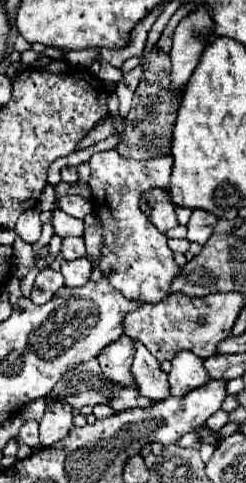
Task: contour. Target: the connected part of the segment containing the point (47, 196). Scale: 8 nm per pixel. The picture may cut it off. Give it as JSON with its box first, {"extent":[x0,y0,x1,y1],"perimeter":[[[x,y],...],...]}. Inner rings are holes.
{"extent":[38,185,56,211],"perimeter":[[[46,185],[44,191],[42,191],[42,195],[40,195],[38,207],[42,211],[52,211],[54,209],[54,203],[56,203],[56,189],[54,189],[54,185]]]}

